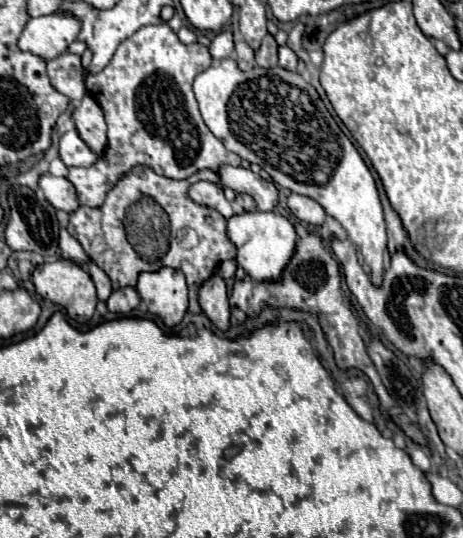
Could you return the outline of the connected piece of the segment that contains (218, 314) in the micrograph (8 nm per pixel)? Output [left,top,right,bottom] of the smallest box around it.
[199,273,229,331]

